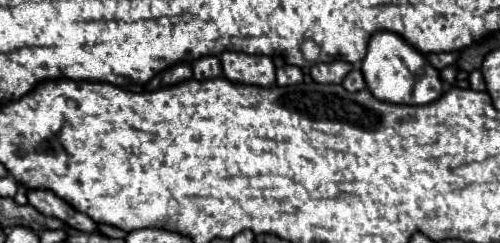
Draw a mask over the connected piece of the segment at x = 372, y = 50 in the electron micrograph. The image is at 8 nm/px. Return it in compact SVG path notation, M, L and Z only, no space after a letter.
M385 30L371 36L367 54L361 62L361 72L367 90L375 98L381 98L381 102L391 102L391 104L407 104L407 106L429 104L437 100L445 88L445 84L439 78L439 72L425 60L425 56L419 50L409 46L399 34Z

